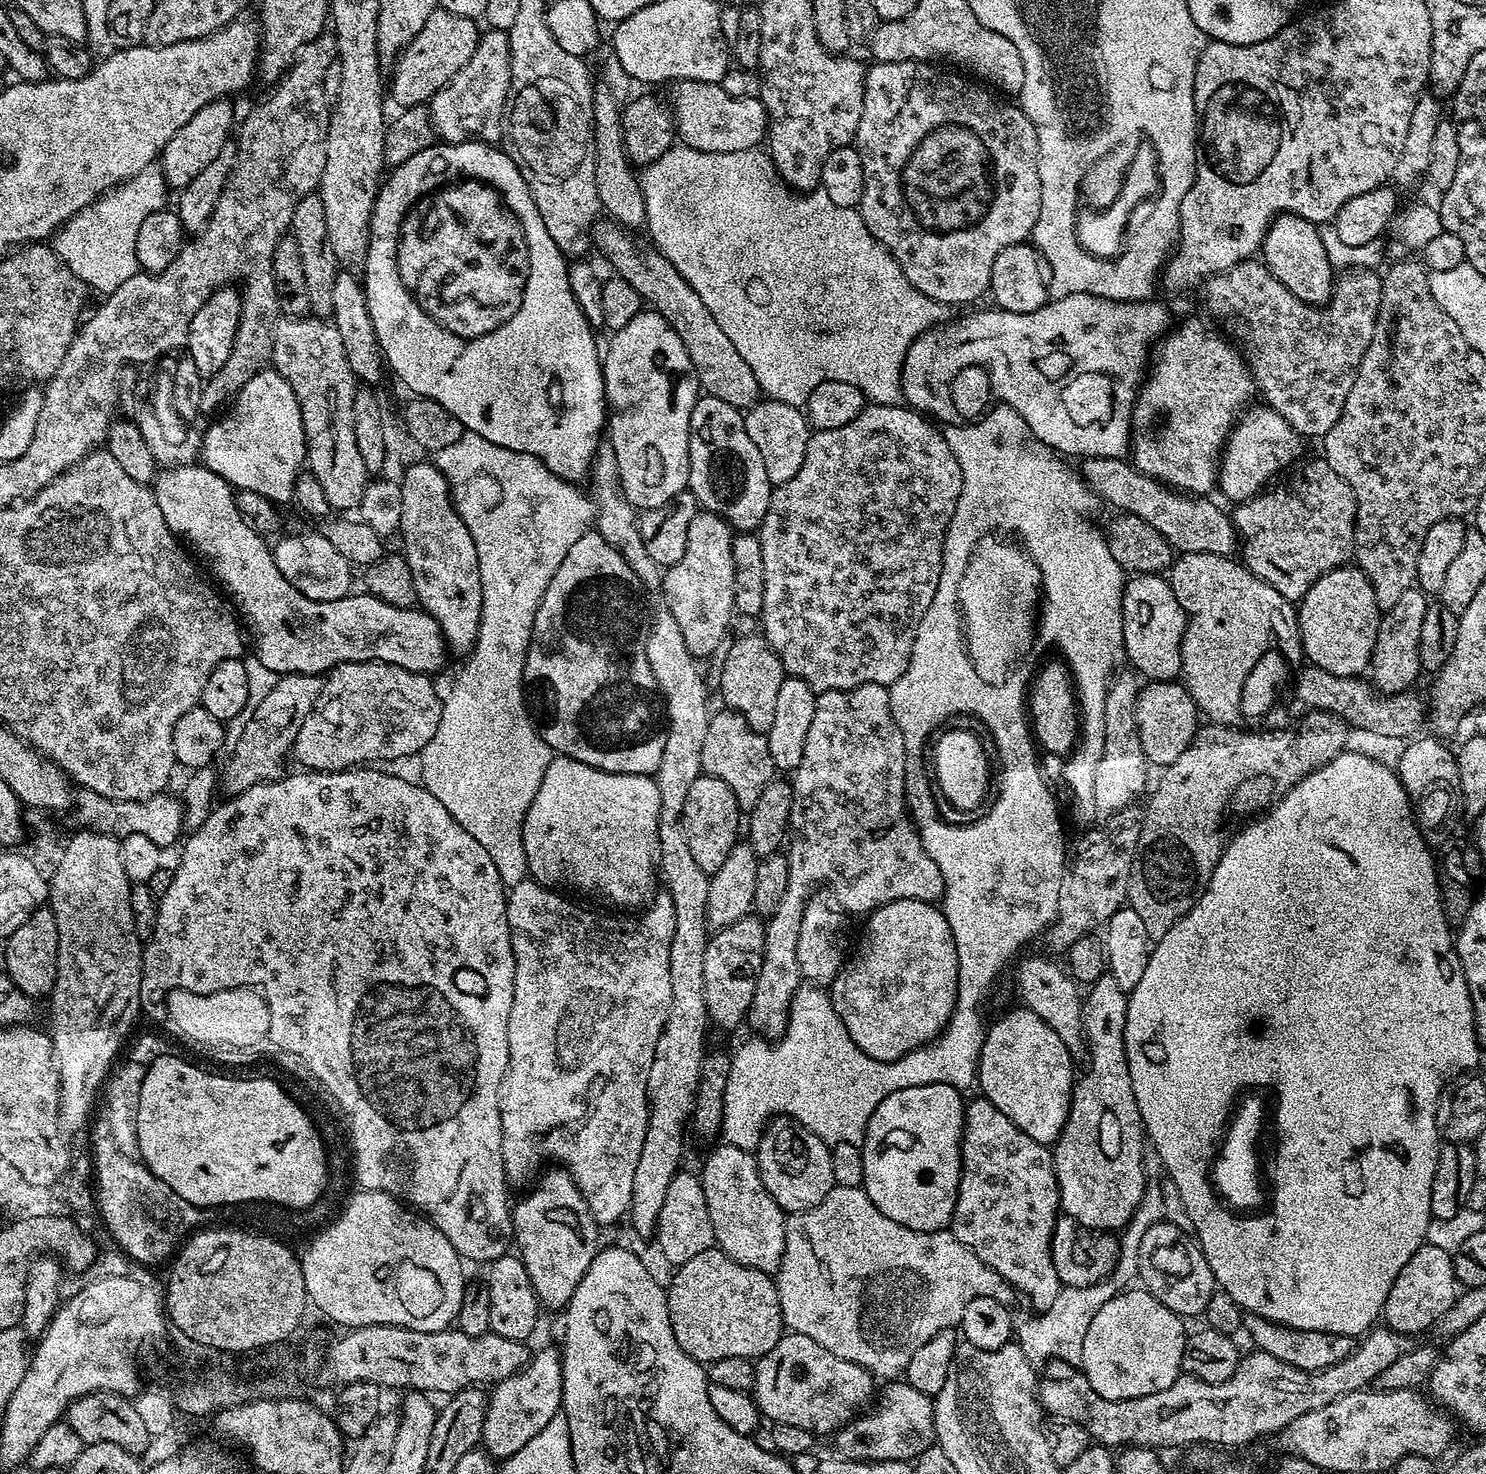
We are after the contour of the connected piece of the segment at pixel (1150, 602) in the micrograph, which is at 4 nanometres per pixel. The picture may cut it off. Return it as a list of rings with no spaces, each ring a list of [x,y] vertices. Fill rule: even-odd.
[[[1133,575],[1124,585],[1122,594],[1122,634],[1124,655],[1145,681],[1175,681],[1181,675],[1182,642],[1188,624],[1178,598],[1174,598],[1171,583],[1163,575]]]

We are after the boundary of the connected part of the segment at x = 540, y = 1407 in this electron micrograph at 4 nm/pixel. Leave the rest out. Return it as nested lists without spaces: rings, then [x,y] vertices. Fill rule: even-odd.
[[[544,1348],[529,1359],[528,1365],[517,1376],[501,1380],[491,1389],[482,1437],[488,1455],[507,1458],[522,1450],[522,1446],[526,1446],[526,1442],[530,1442],[538,1430],[544,1429],[554,1414],[562,1411],[563,1402],[561,1353],[557,1349],[555,1352],[552,1348]]]

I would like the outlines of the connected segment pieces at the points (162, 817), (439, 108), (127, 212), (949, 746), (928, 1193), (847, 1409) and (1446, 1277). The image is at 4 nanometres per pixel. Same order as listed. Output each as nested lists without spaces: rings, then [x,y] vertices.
[[[83,788],[73,797],[72,811],[74,810],[74,818],[79,823],[77,825],[83,829],[106,833],[120,840],[130,834],[144,834],[160,847],[173,847],[181,839],[184,830],[184,807],[177,797],[175,799],[169,794],[163,792],[144,800],[112,800]]]
[[[488,30],[481,35],[470,62],[434,93],[426,109],[435,135],[446,144],[479,140],[495,145],[504,135],[504,117],[510,86],[510,42],[507,32]]]
[[[151,164],[116,187],[107,190],[89,208],[71,216],[54,237],[54,247],[62,262],[89,289],[107,294],[118,289],[128,278],[140,272],[134,242],[138,229],[150,214],[163,211],[167,184],[159,165]]]
[[[958,730],[954,734],[948,734],[942,742],[936,742],[930,748],[924,748],[922,752],[922,766],[926,766],[926,772],[932,774],[932,782],[938,784],[938,796],[934,800],[940,800],[940,808],[944,804],[958,804],[956,808],[972,808],[978,800],[988,802],[990,796],[986,792],[990,784],[992,774],[992,758],[988,750],[984,748],[978,734],[972,730]]]
[[[949,1084],[910,1086],[906,1090],[894,1090],[894,1094],[882,1098],[882,1102],[878,1102],[878,1110],[874,1110],[874,1114],[864,1131],[864,1143],[862,1145],[862,1151],[864,1153],[864,1192],[870,1198],[870,1202],[874,1202],[874,1206],[878,1206],[878,1210],[882,1210],[882,1214],[886,1214],[886,1218],[890,1218],[910,1230],[942,1232],[951,1225],[954,1206],[958,1198],[960,1171],[962,1170],[960,1147],[964,1141],[964,1109],[966,1107],[966,1100],[965,1097],[962,1098],[960,1096],[963,1096],[961,1089],[950,1086]]]
[[[785,1331],[778,1346],[759,1357],[755,1365],[752,1397],[761,1417],[772,1424],[799,1426],[813,1434],[834,1434],[853,1419],[873,1395],[872,1373],[854,1362],[846,1362],[846,1358],[838,1358],[838,1354],[830,1354],[826,1346],[818,1346],[818,1342],[806,1338],[806,1334]]]
[[[1427,1242],[1422,1245],[1402,1266],[1402,1272],[1394,1278],[1394,1286],[1390,1286],[1390,1294],[1386,1294],[1382,1320],[1387,1327],[1395,1332],[1417,1334],[1431,1329],[1437,1320],[1454,1306],[1458,1295],[1458,1285],[1454,1274],[1453,1253],[1438,1250],[1438,1246],[1430,1246]]]

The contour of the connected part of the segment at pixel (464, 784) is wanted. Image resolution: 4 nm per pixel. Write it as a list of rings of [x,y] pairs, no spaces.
[[[465,431],[456,442],[451,443],[445,449],[440,449],[434,453],[434,463],[438,471],[444,476],[444,481],[448,484],[448,491],[452,493],[452,504],[458,510],[462,522],[466,522],[466,530],[470,530],[470,538],[474,538],[474,550],[478,550],[478,574],[482,578],[482,618],[480,619],[480,629],[474,651],[467,657],[464,669],[456,676],[456,685],[449,690],[448,696],[442,700],[442,718],[438,722],[438,731],[434,733],[434,738],[426,742],[424,749],[418,753],[420,760],[419,783],[424,785],[446,810],[466,830],[466,834],[471,834],[473,838],[484,849],[486,854],[490,854],[490,859],[494,862],[494,867],[498,870],[498,878],[502,878],[505,886],[511,886],[529,879],[528,863],[526,862],[526,846],[524,845],[524,819],[530,810],[530,802],[534,802],[534,794],[538,794],[538,786],[542,786],[542,777],[546,774],[546,766],[550,766],[554,755],[552,747],[548,745],[542,735],[541,729],[532,725],[532,720],[528,717],[528,712],[524,709],[524,688],[526,683],[524,667],[526,666],[526,654],[530,646],[530,638],[534,630],[534,614],[538,614],[538,606],[542,602],[542,594],[546,594],[546,586],[550,586],[550,578],[554,578],[554,573],[558,571],[558,566],[562,566],[562,558],[570,554],[570,546],[578,542],[578,538],[585,536],[594,524],[594,504],[579,492],[577,485],[570,480],[558,478],[547,468],[536,456],[522,454],[521,452],[506,452],[482,438],[476,432]]]

